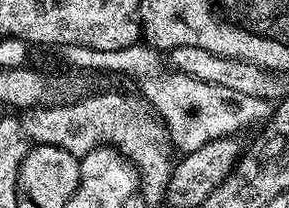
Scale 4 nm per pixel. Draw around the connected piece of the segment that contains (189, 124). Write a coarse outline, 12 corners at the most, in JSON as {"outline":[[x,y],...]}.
{"outline":[[179,70],[138,83],[179,154],[273,116]]}

